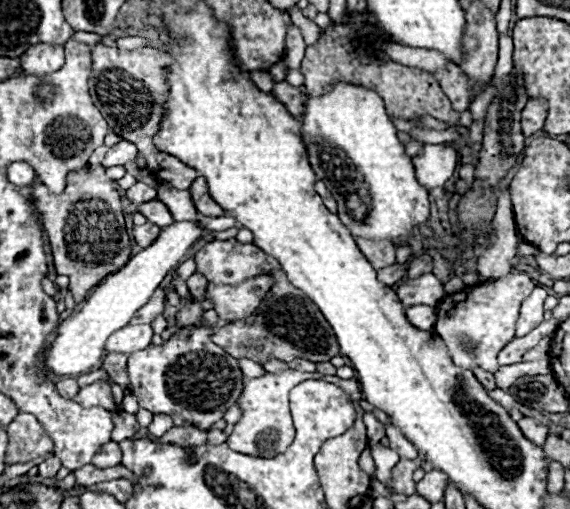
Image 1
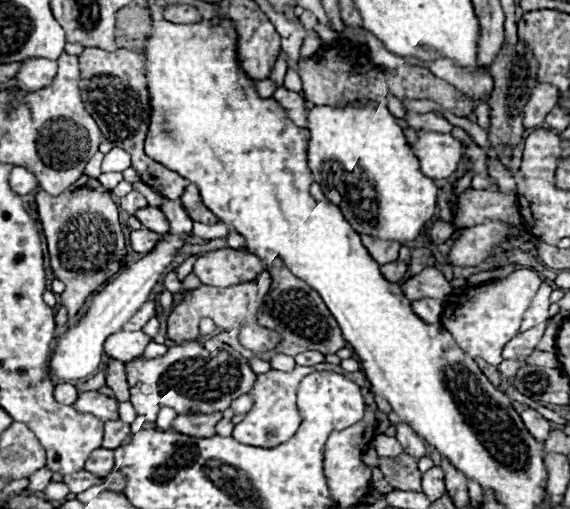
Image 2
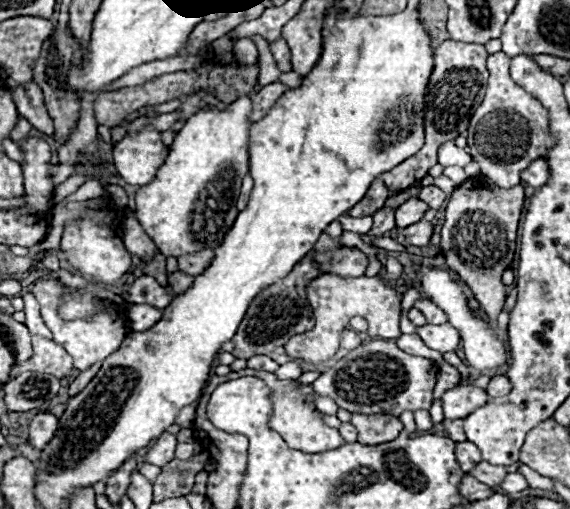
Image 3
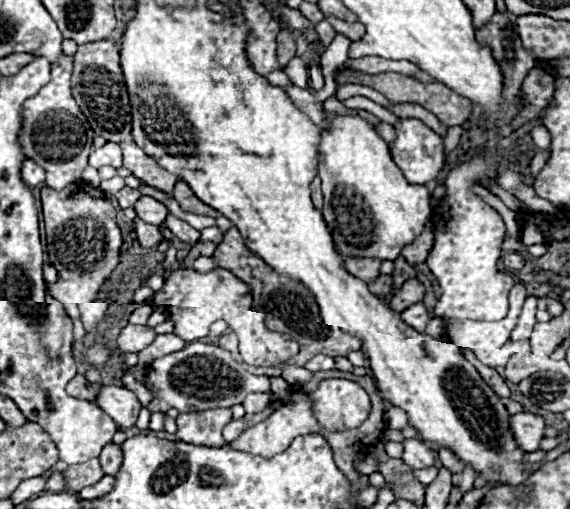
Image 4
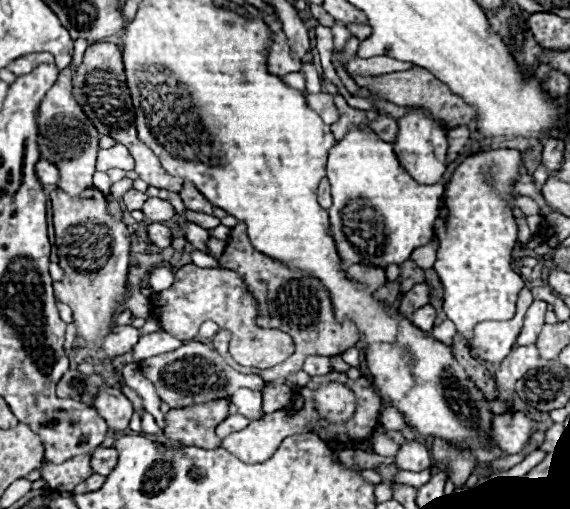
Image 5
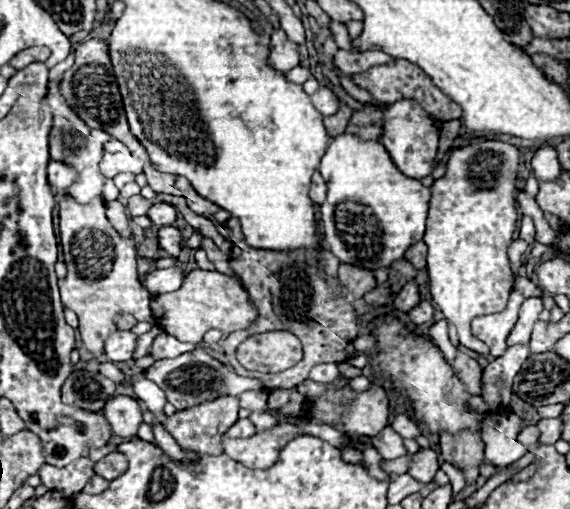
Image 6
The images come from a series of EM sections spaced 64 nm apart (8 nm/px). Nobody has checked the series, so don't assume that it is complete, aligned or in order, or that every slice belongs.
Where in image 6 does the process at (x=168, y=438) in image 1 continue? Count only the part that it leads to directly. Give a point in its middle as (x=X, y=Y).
(x=198, y=431)

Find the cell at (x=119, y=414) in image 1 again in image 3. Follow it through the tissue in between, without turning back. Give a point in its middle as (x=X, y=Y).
(x=454, y=431)

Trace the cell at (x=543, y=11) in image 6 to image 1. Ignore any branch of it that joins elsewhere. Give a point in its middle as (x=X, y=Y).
(x=556, y=60)

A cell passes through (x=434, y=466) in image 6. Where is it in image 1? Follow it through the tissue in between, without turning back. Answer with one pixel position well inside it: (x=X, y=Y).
(x=398, y=442)

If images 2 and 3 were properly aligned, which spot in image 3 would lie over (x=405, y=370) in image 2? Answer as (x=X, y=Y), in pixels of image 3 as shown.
(x=169, y=377)

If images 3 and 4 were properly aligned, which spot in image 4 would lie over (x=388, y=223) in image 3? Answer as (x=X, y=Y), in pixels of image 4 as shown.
(x=173, y=222)

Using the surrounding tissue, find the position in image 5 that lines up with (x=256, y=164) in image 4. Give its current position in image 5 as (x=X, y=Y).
(x=264, y=165)

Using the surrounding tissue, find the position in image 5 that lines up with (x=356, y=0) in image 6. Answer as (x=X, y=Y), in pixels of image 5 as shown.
(x=362, y=5)

